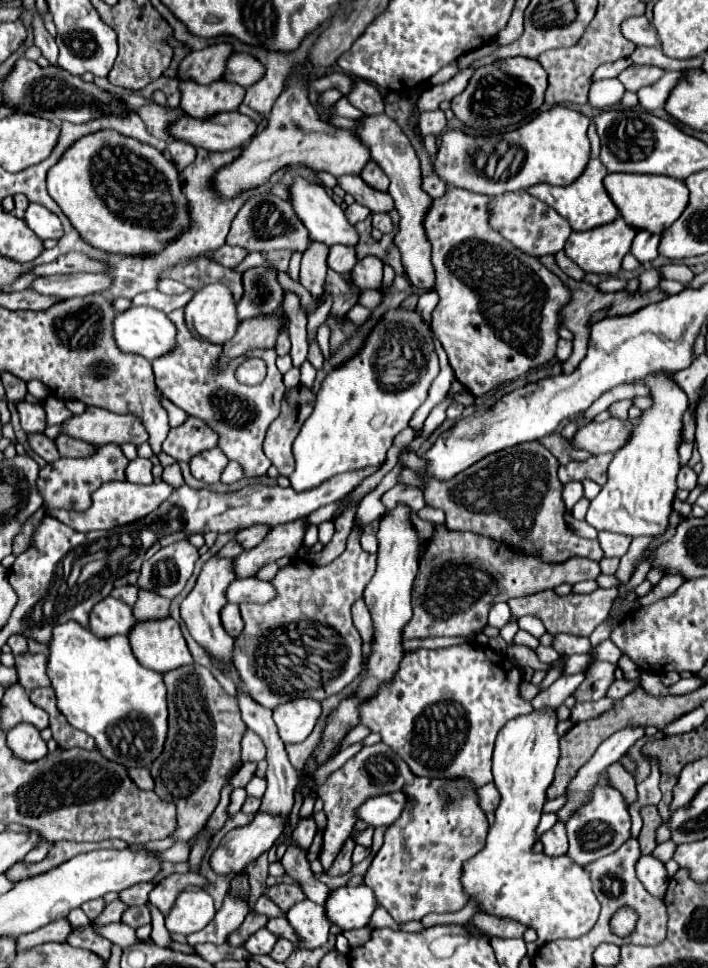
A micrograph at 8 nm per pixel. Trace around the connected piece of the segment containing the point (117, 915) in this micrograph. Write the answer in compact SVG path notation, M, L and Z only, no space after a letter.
M113 900L113 902L109 902L107 906L105 906L105 910L103 910L103 914L95 920L95 924L109 924L109 922L119 922L121 920L121 916L123 916L123 912L127 910L129 906L125 906L121 900Z

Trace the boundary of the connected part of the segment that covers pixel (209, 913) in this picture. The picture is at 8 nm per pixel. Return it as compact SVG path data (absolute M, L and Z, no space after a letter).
M185 890L177 898L173 910L165 916L165 926L171 934L187 936L205 928L205 924L213 920L215 912L217 912L215 902L205 890L199 892Z

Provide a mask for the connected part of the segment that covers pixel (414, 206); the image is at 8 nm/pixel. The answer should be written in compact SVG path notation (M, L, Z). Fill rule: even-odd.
M385 114L379 116L365 116L361 120L361 126L357 128L359 138L363 140L363 144L371 150L373 160L385 170L385 174L391 180L389 186L389 194L395 200L395 208L401 216L399 222L399 232L395 234L395 246L401 252L401 260L403 260L403 268L405 274L409 276L411 284L421 288L421 290L435 290L435 272L433 272L433 264L431 264L431 244L427 240L423 222L425 216L433 204L433 198L423 192L421 188L421 168L419 168L419 158L411 146L409 136L399 128L399 124L395 120L391 120Z

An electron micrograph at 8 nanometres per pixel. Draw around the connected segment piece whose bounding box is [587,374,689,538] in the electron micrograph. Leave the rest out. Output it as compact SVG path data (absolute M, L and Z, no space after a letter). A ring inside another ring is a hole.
M649 376L647 378L647 386L651 388L651 398L655 400L653 408L645 410L643 416L639 418L637 426L633 428L633 434L629 438L629 442L615 452L613 462L609 464L609 480L607 484L601 488L601 492L597 494L597 498L589 504L589 512L587 512L587 522L597 530L607 530L607 532L615 532L615 534L623 534L629 538L637 538L637 536L661 536L665 534L667 526L669 526L669 514L673 510L673 498L675 498L675 478L679 472L679 456L677 456L677 448L681 442L681 416L687 408L687 396L681 390L681 386L673 380L673 378L665 378L665 376Z

